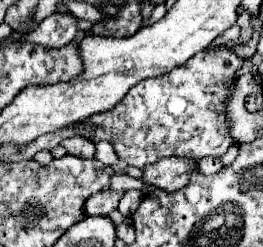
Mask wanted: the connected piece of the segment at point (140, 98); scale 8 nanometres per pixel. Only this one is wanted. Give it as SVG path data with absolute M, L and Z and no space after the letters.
M220 46L218 50L206 50L190 58L184 66L174 68L172 72L148 78L144 82L138 82L116 108L92 116L92 128L94 128L94 142L106 140L114 146L114 152L120 160L128 162L130 166L144 168L146 164L152 164L166 156L178 156L178 158L192 158L200 160L206 156L222 156L228 146L234 144L226 130L226 104L224 96L232 90L232 84L236 82L236 72L242 66L242 58L238 58L234 52L230 52L226 46Z

